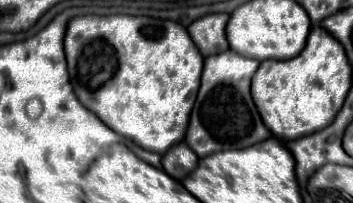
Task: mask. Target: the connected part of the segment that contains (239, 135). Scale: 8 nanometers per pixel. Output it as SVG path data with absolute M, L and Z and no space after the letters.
M232 49L206 57L198 99L192 109L190 125L184 137L186 145L200 159L224 149L244 149L272 137L272 133L268 133L268 127L260 121L258 109L250 95L250 81L258 65L260 63L256 59L242 57Z

